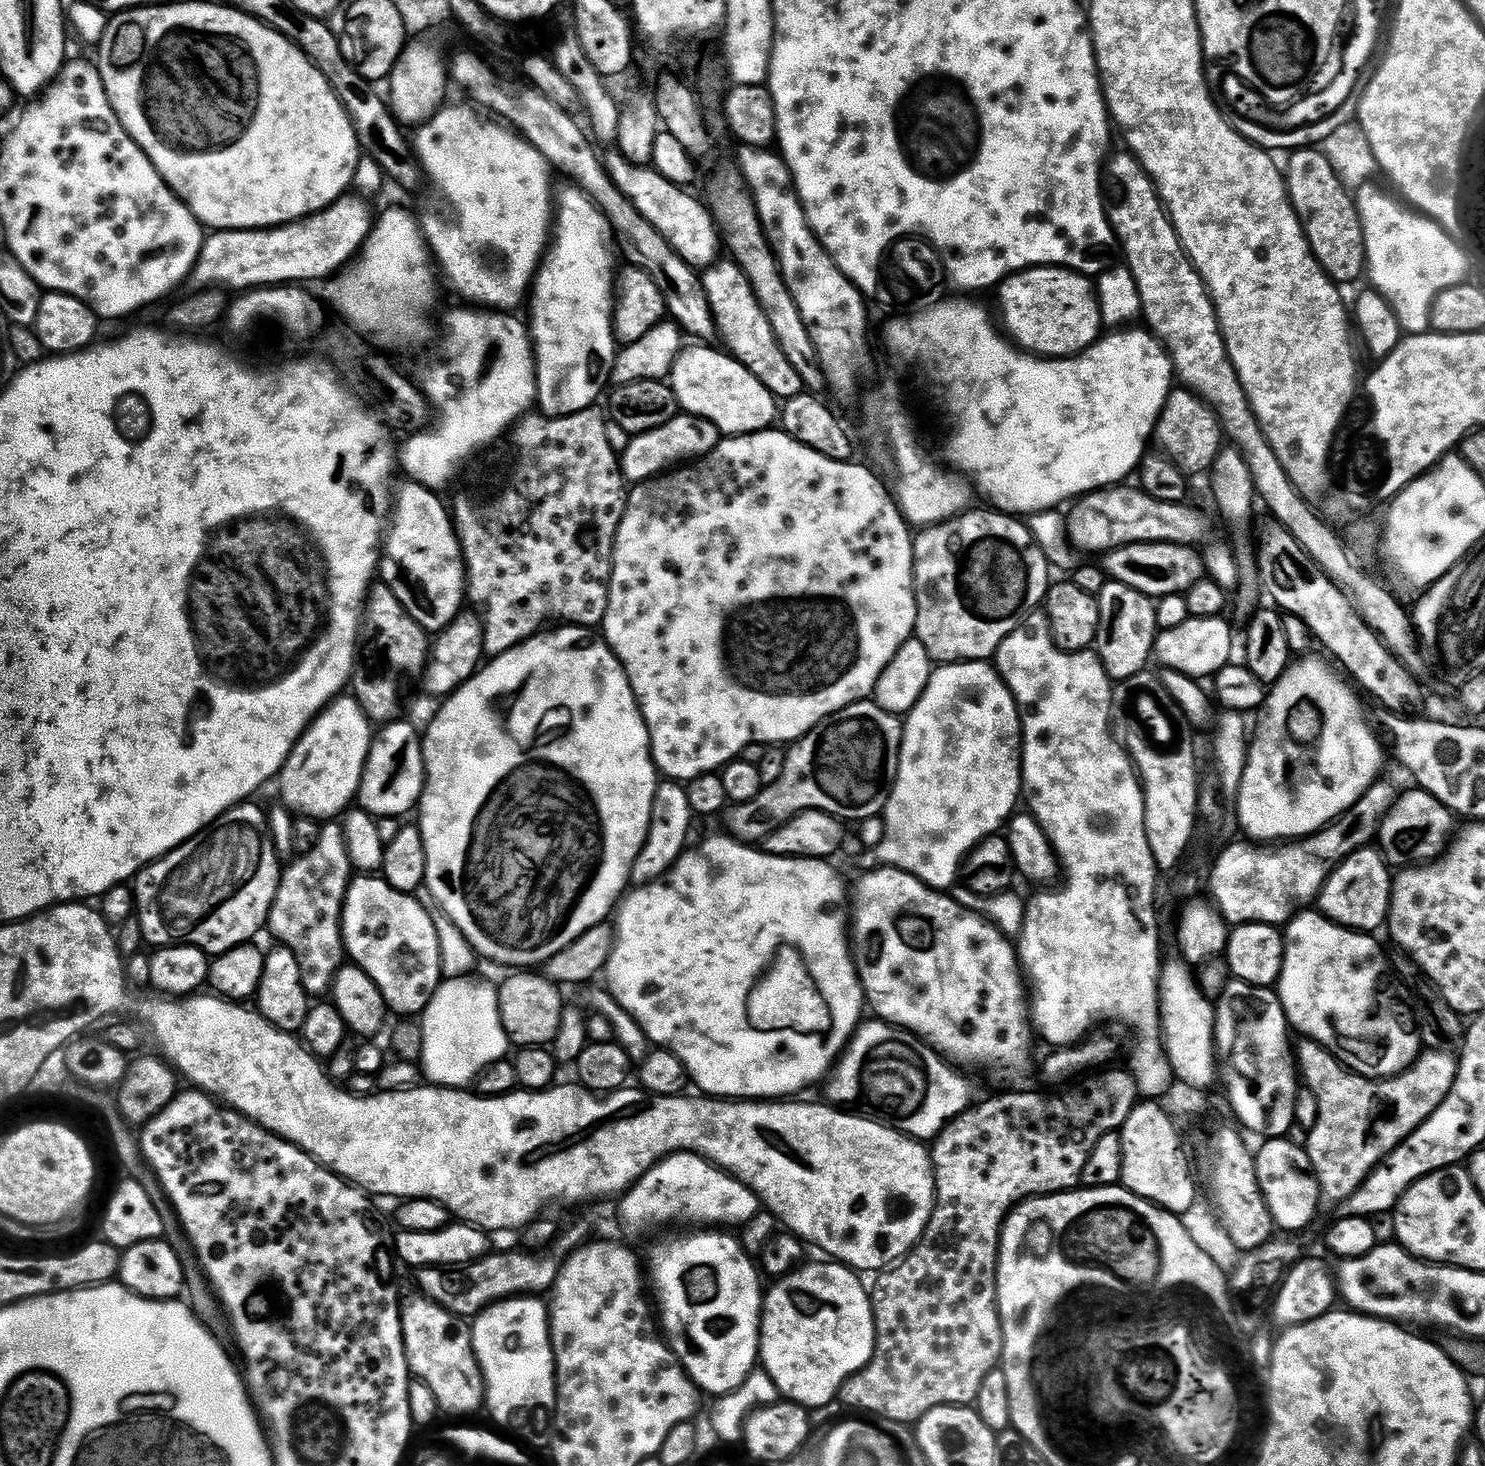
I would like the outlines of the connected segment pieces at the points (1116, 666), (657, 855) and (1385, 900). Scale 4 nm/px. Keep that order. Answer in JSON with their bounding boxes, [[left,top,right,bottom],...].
[[1094,583,1158,682],[630,782,694,889],[1318,847,1393,934]]

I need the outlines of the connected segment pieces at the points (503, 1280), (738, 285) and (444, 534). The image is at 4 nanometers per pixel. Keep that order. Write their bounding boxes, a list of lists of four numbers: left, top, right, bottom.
[[415,1251,560,1318],[702,262,805,402],[378,482,466,634]]

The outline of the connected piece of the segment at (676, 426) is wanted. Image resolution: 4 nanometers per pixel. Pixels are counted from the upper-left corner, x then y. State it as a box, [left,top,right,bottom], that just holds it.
[622,416,722,482]

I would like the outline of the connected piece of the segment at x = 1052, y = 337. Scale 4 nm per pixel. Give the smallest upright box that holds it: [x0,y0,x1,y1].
[999,266,1102,358]

